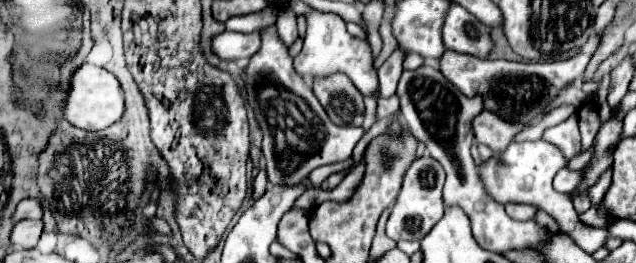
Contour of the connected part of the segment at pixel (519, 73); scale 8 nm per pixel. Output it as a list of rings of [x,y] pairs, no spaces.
[[[445,50],[441,56],[439,70],[447,80],[451,80],[465,96],[481,94],[487,110],[495,110],[507,120],[517,120],[531,124],[543,116],[545,104],[557,96],[561,88],[579,80],[591,60],[591,54],[579,50],[573,58],[557,62],[509,62],[509,60],[481,60],[469,54],[457,54]]]

